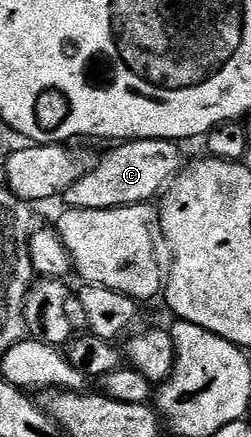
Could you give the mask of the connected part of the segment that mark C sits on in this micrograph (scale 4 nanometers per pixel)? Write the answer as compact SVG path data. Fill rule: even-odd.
M133 139L110 150L94 168L62 194L67 208L120 208L155 200L180 175L186 165L175 140Z

